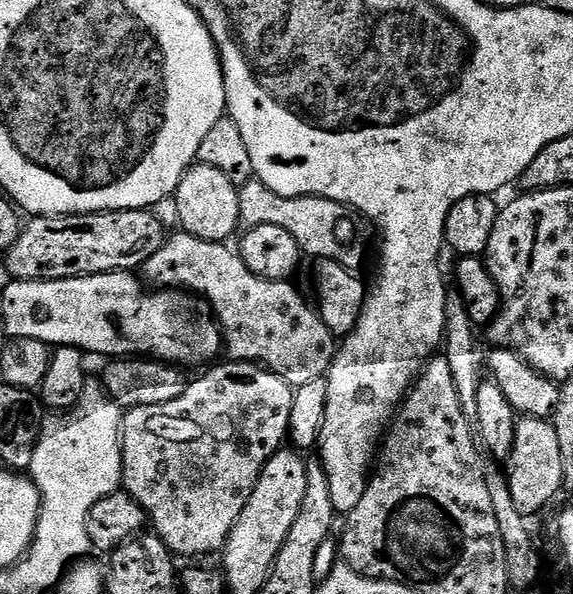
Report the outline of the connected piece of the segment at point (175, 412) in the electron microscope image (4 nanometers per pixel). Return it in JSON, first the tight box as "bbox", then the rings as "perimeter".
{"bbox":[123,361,295,556],"perimeter":[[[226,361],[220,367],[212,366],[208,375],[200,379],[192,378],[187,384],[185,393],[168,403],[161,405],[145,405],[132,407],[123,417],[123,487],[127,494],[142,505],[146,518],[155,522],[154,534],[163,540],[163,544],[176,556],[182,555],[207,555],[210,551],[222,552],[227,545],[227,538],[237,521],[241,517],[241,509],[251,496],[251,490],[257,485],[265,465],[284,446],[291,429],[291,410],[295,400],[295,392],[288,380],[282,379],[273,371],[258,363],[244,363],[242,361]]]}

